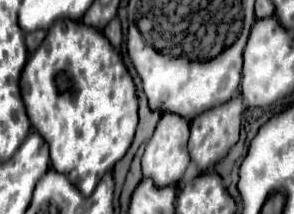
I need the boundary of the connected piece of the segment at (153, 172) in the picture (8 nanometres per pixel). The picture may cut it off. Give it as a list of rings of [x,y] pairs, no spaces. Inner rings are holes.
[[[165,112],[157,124],[155,134],[151,136],[151,140],[145,146],[145,152],[141,158],[143,178],[149,178],[155,188],[177,186],[191,162],[189,152],[187,152],[187,142],[189,142],[189,122],[185,118],[179,118],[177,114]]]

